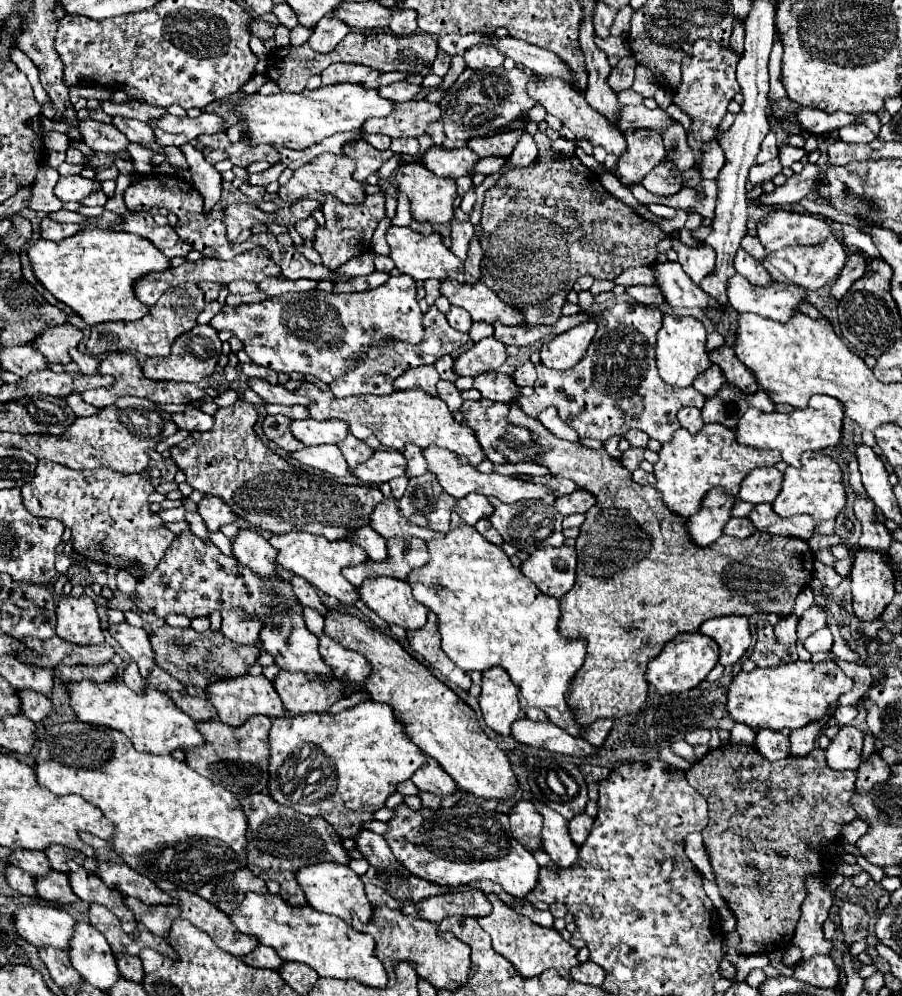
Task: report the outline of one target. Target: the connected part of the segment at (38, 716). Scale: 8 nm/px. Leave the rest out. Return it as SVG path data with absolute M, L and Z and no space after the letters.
M26 689L26 691L18 691L18 695L22 699L22 713L28 719L32 719L34 723L40 723L40 721L48 719L54 713L52 701L42 693L34 693L34 691Z

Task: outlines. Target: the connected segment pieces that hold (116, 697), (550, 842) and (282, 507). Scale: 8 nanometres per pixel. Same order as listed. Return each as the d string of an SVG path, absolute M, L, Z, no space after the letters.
M84 679L80 683L68 683L68 689L70 705L82 723L104 725L122 731L126 737L130 737L138 751L152 755L172 755L176 749L206 745L204 735L198 731L198 723L182 713L182 709L178 709L166 693L148 687L144 695L138 695L128 689L122 679L114 679L112 683L94 683Z
M538 805L538 811L542 811L542 817L544 817L544 829L542 829L544 851L552 857L552 861L558 867L562 869L576 867L578 865L578 845L570 841L566 819L554 813L552 809L546 809L544 805Z
M238 399L234 405L220 407L216 411L214 427L210 431L206 433L194 431L190 439L172 447L170 455L186 475L186 481L196 491L204 495L220 497L234 511L234 515L238 515L244 523L248 523L258 531L268 531L268 533L306 531L312 535L322 535L328 541L340 541L340 539L348 539L356 529L370 525L372 511L384 499L380 489L374 489L368 485L342 485L334 479L330 481L328 475L310 473L302 467L294 467L290 461L286 461L276 451L272 451L256 435L254 431L256 421L258 421L258 411L250 403Z

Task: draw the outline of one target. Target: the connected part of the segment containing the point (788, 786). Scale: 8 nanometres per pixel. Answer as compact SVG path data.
M724 745L724 747L718 747L718 749L710 749L708 755L702 759L702 761L696 761L694 767L690 771L686 771L686 779L688 783L700 793L706 797L708 801L708 811L710 811L710 821L708 825L704 827L702 831L702 837L704 837L704 847L708 851L708 857L710 857L710 863L714 867L714 873L716 873L716 885L720 887L720 895L724 897L724 901L728 903L728 907L732 909L732 913L736 915L736 933L740 935L740 943L738 943L738 953L740 955L758 955L758 953L772 953L776 949L782 949L782 947L788 947L792 941L792 935L794 935L794 929L796 929L796 923L800 919L800 907L806 899L806 879L808 877L820 877L822 881L828 879L828 875L832 873L830 869L826 869L826 861L834 859L828 851L826 851L826 845L828 843L834 843L834 845L842 845L842 827L852 823L854 819L858 819L858 813L854 811L850 799L854 795L854 781L856 781L856 773L854 771L834 771L828 767L826 763L826 753L824 749L820 747L814 747L808 755L804 757L798 757L798 755L790 755L782 761L766 761L758 749L750 747L750 745Z

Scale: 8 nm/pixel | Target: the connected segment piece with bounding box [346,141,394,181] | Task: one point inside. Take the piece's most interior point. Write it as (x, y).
(367, 159)

